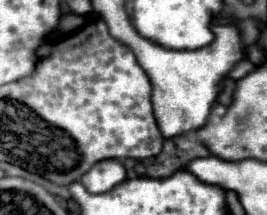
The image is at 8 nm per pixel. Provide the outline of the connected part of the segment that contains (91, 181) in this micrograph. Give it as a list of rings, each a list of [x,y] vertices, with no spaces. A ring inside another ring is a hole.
[[[120,159],[98,161],[80,181],[90,193],[106,193],[126,179],[126,167]]]

